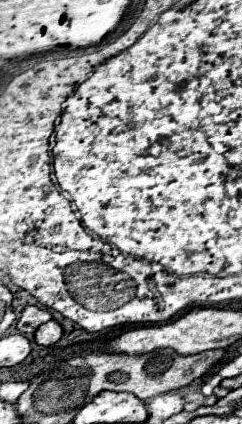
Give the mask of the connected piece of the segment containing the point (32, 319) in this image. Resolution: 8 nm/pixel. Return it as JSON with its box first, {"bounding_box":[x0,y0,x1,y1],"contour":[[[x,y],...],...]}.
{"bounding_box":[17,306,53,334],"contour":[[[25,306],[21,312],[21,318],[17,320],[17,330],[21,334],[33,334],[41,324],[49,322],[53,316],[47,308],[39,308],[39,306]]]}

